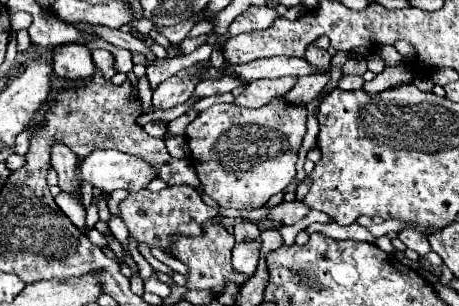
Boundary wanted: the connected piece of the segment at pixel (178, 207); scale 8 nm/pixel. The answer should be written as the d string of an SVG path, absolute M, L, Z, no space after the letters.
M168 186L160 192L140 190L130 194L126 200L120 202L120 218L126 224L130 238L138 244L148 244L148 248L160 248L164 254L172 256L172 244L176 236L202 236L204 222L214 220L214 216L222 215L229 218L245 218L247 220L262 221L266 219L269 211L282 202L282 194L272 196L264 206L254 210L236 210L225 208L210 208L202 202L198 192L192 186Z

